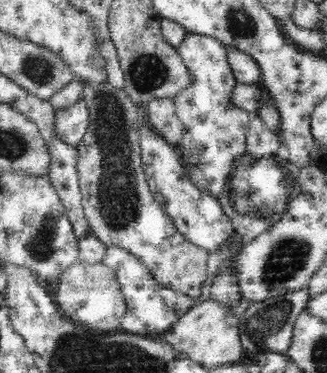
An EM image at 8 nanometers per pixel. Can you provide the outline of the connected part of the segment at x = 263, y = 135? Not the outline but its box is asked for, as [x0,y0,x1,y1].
[246,116,282,158]

